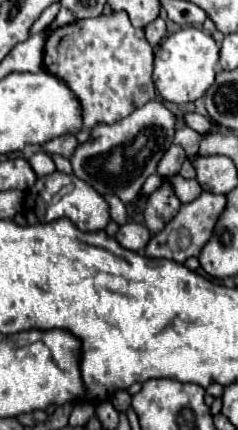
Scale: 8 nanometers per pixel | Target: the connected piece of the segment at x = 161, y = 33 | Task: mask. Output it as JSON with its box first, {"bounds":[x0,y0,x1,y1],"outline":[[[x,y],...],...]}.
{"bounds":[146,21,166,47],"outline":[[[154,21],[154,23],[150,23],[146,29],[146,39],[148,39],[148,43],[152,45],[152,47],[156,47],[164,37],[166,37],[166,31],[164,31],[164,21]]]}

